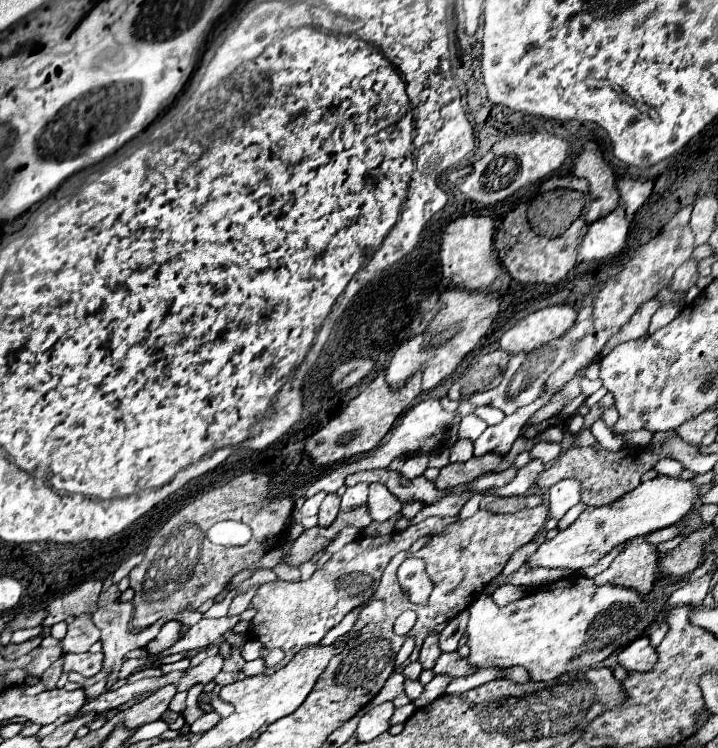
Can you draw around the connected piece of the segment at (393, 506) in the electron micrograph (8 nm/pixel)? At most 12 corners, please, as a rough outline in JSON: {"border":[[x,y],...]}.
{"border":[[383,484],[369,486],[369,514],[383,522],[397,516],[401,502]]}

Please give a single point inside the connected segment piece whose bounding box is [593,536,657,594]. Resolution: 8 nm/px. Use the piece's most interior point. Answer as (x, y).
(635, 566)

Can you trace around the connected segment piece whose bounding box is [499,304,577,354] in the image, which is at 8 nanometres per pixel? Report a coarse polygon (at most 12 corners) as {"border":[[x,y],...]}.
{"border":[[537,310],[499,338],[501,350],[531,352],[565,334],[577,312]]}

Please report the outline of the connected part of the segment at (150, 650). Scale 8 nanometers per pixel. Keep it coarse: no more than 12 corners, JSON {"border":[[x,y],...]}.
{"border":[[177,620],[165,622],[157,638],[145,646],[147,654],[159,654],[179,640]]}

